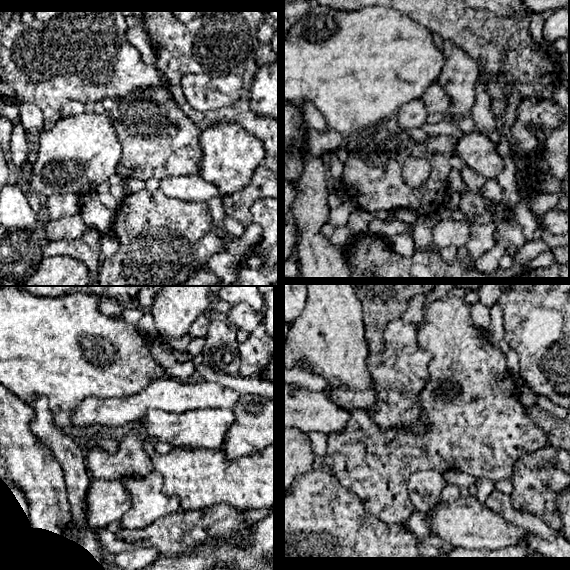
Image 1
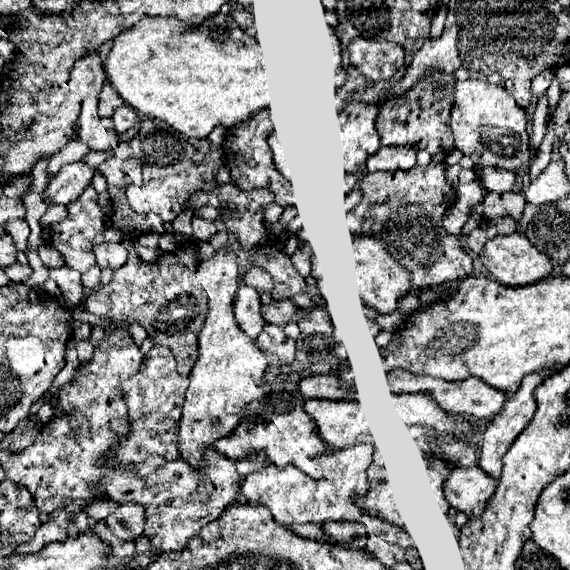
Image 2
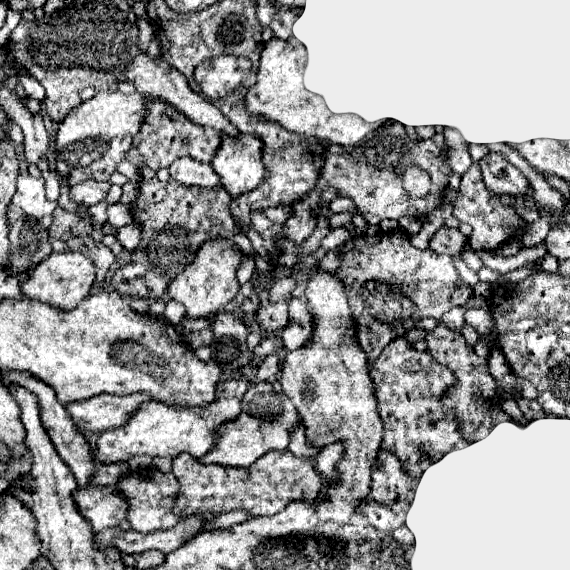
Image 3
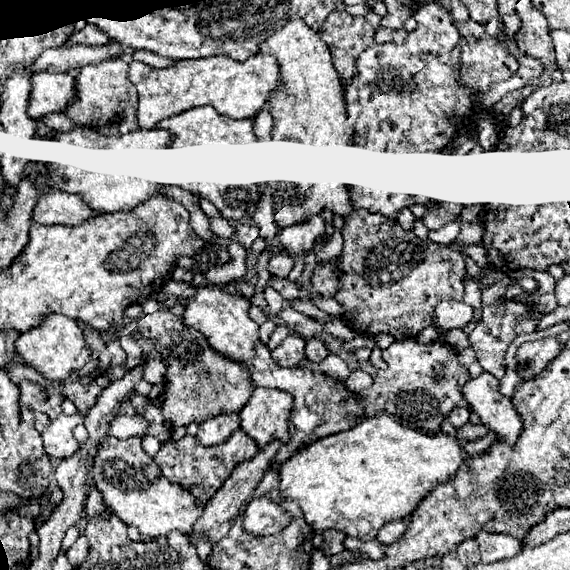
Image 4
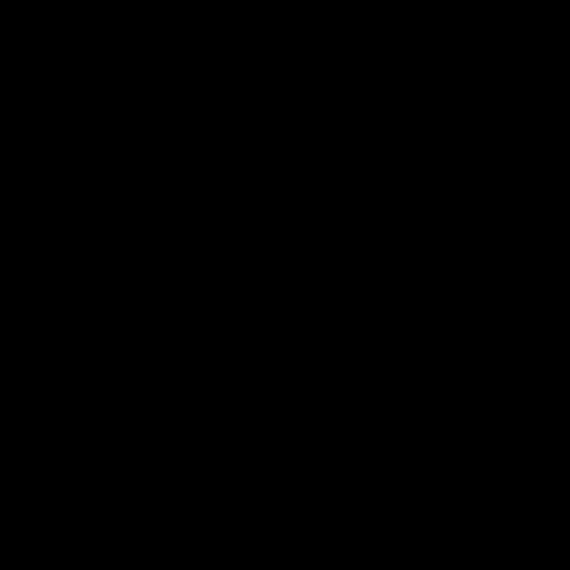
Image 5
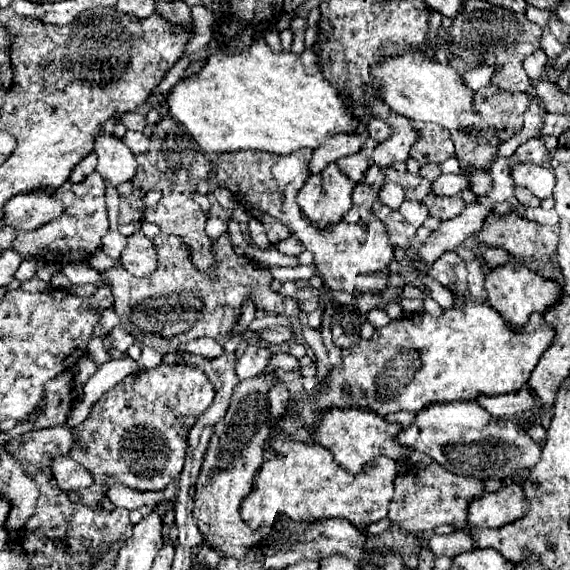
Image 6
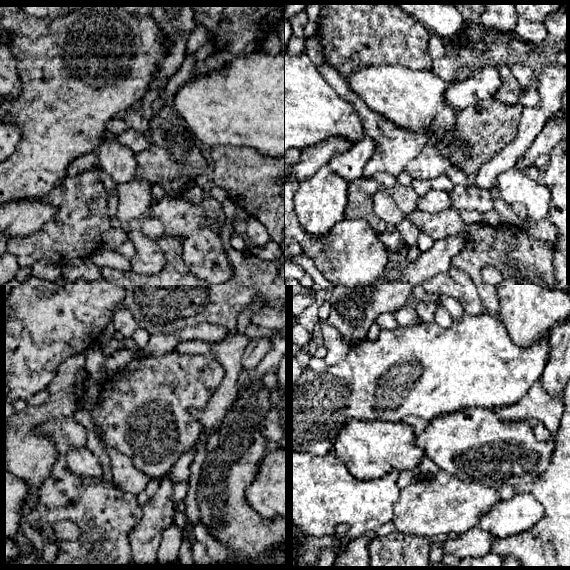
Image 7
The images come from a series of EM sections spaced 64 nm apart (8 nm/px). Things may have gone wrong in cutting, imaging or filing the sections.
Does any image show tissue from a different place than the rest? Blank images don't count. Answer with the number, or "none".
none

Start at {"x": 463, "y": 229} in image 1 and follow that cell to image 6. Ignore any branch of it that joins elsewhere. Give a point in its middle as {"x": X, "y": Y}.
{"x": 140, "y": 258}

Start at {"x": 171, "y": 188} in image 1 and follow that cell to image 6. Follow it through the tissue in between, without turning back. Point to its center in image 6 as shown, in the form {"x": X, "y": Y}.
{"x": 396, "y": 149}

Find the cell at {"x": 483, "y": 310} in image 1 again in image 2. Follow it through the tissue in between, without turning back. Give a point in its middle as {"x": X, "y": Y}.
{"x": 85, "y": 350}

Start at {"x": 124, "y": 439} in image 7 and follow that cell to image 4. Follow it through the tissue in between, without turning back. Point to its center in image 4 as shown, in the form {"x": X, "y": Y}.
{"x": 411, "y": 96}

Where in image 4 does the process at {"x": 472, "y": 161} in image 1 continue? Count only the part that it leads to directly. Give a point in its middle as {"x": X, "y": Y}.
{"x": 532, "y": 355}

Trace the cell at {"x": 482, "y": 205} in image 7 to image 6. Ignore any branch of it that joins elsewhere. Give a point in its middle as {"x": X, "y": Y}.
{"x": 481, "y": 184}

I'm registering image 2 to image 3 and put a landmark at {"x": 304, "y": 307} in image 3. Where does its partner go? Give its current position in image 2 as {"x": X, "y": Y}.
{"x": 238, "y": 302}

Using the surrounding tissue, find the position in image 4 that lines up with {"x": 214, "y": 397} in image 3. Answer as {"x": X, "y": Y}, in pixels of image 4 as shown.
{"x": 187, "y": 214}

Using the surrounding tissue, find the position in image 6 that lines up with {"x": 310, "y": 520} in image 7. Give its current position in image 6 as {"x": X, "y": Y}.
{"x": 304, "y": 515}

